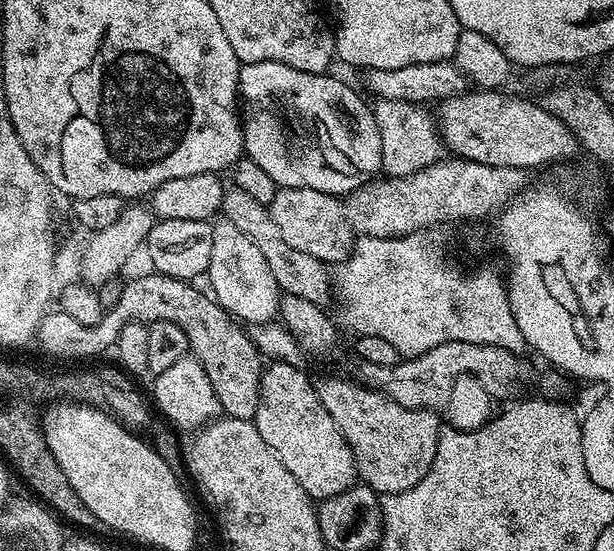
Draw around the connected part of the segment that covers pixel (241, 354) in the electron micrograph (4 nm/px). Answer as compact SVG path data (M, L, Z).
M148 274L124 284L115 310L118 320L147 324L175 321L175 325L187 333L193 358L200 361L207 377L211 377L211 389L215 389L215 397L219 397L222 412L231 419L256 420L263 356L253 344L252 334L223 310L212 294L205 292L204 295L192 282L170 275Z

